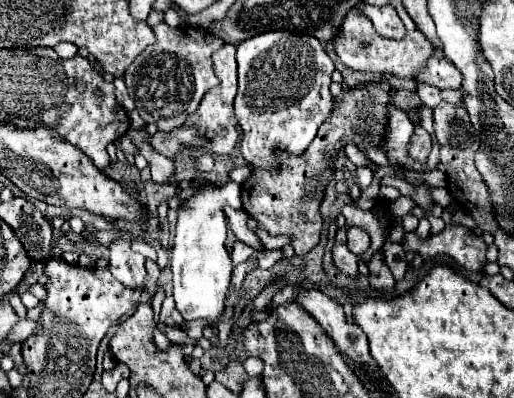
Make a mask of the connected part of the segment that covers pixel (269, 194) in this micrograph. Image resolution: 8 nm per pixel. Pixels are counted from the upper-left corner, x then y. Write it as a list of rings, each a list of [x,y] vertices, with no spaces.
[[[388,81],[382,83],[362,83],[348,89],[340,101],[334,101],[334,111],[326,123],[318,129],[318,135],[310,143],[302,157],[282,159],[282,169],[278,171],[252,171],[252,177],[242,185],[242,209],[266,227],[270,235],[290,235],[296,255],[306,255],[318,245],[324,219],[320,215],[320,203],[326,193],[326,185],[332,181],[336,171],[334,161],[340,151],[348,145],[364,145],[380,151],[384,149],[386,137],[386,111],[390,111],[390,91]]]

